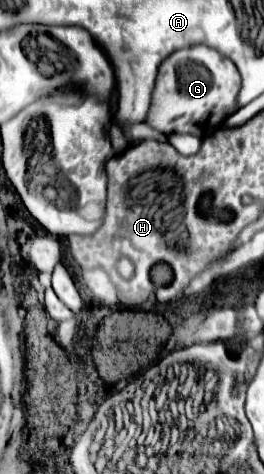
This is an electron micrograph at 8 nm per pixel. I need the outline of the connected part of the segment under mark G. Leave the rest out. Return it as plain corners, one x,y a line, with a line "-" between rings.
203,45
179,49
159,65
153,101
145,123
163,135
191,133
203,137
209,125
209,133
217,131
221,123
235,111
239,89
241,75
231,59
225,59
219,51

